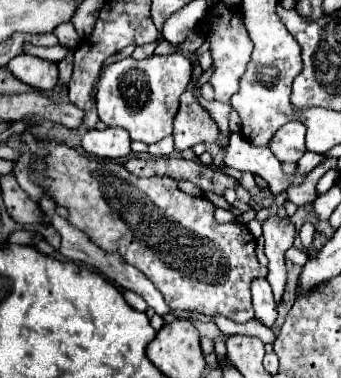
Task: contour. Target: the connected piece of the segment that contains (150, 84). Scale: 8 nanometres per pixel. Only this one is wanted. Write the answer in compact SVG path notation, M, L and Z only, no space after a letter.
M182 54L150 56L146 60L126 58L104 68L96 104L98 116L106 126L128 130L132 140L154 144L172 134L172 120L178 112L178 98L186 90L192 76L192 64Z

